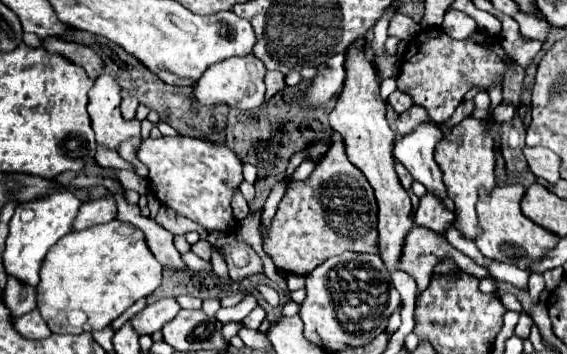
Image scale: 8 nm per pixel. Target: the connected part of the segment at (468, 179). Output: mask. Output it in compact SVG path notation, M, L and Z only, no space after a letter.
M467 116L463 122L453 126L453 130L449 130L447 136L435 146L435 162L439 164L443 172L447 194L457 206L455 228L461 230L461 234L467 240L473 240L479 234L479 224L477 224L477 214L475 214L475 204L479 200L479 188L483 186L485 190L491 192L497 186L495 182L495 144L485 124L473 116Z

